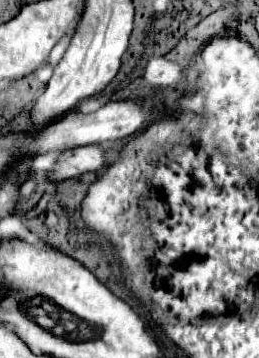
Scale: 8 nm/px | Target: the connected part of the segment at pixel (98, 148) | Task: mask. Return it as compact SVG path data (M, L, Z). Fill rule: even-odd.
M87 144L67 150L59 160L57 170L53 170L49 178L59 182L59 180L75 178L85 172L97 172L105 166L105 152L109 148L111 148L109 144Z

